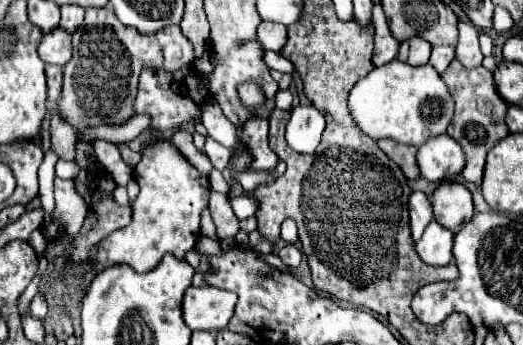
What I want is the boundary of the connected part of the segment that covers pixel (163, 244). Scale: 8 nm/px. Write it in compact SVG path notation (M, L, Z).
M161 140L143 152L141 162L135 166L135 180L139 182L141 192L131 202L133 218L125 228L111 232L99 242L97 270L121 262L137 272L147 272L155 268L167 252L183 258L199 238L199 214L209 200L209 180L185 162L167 140Z

